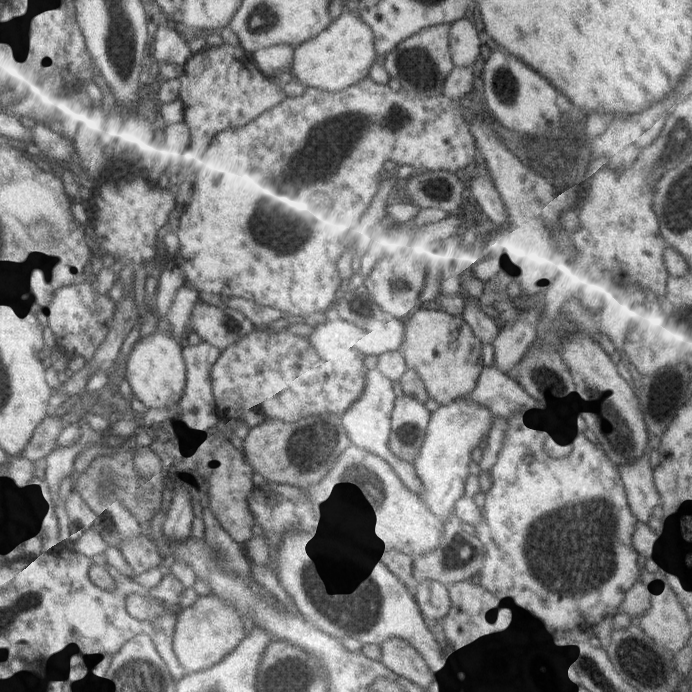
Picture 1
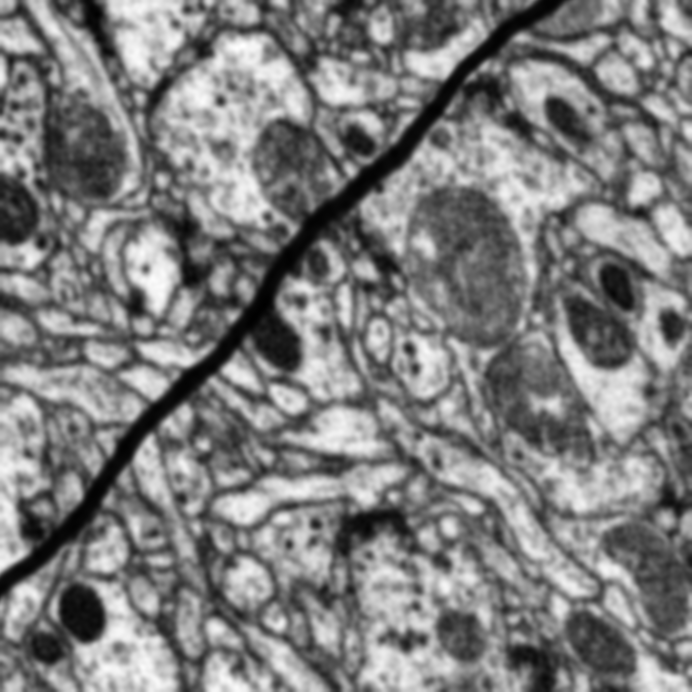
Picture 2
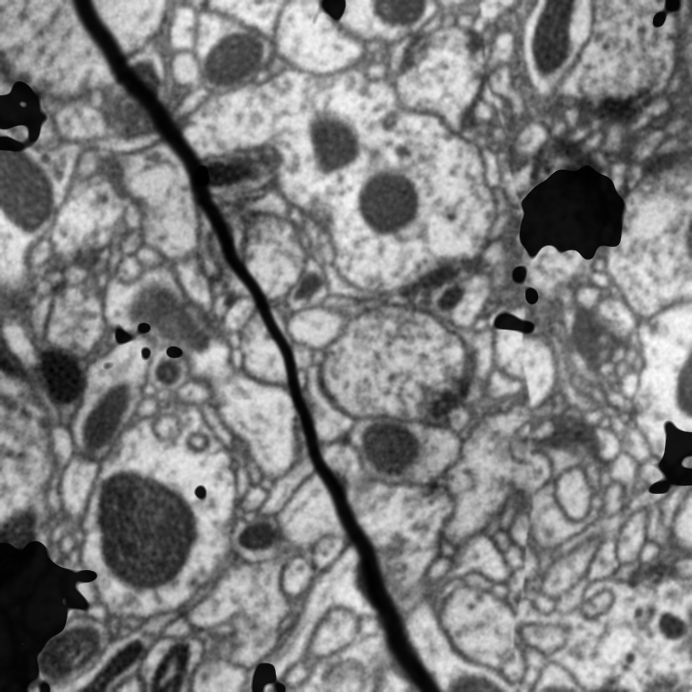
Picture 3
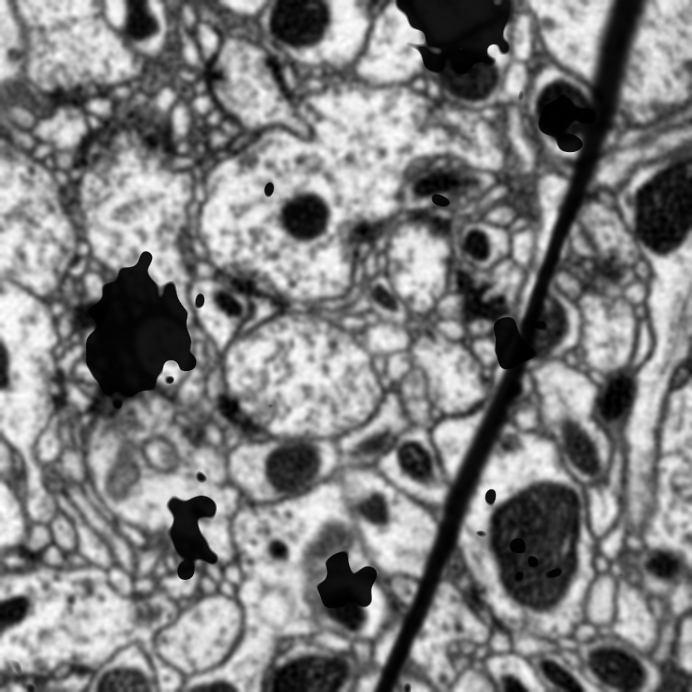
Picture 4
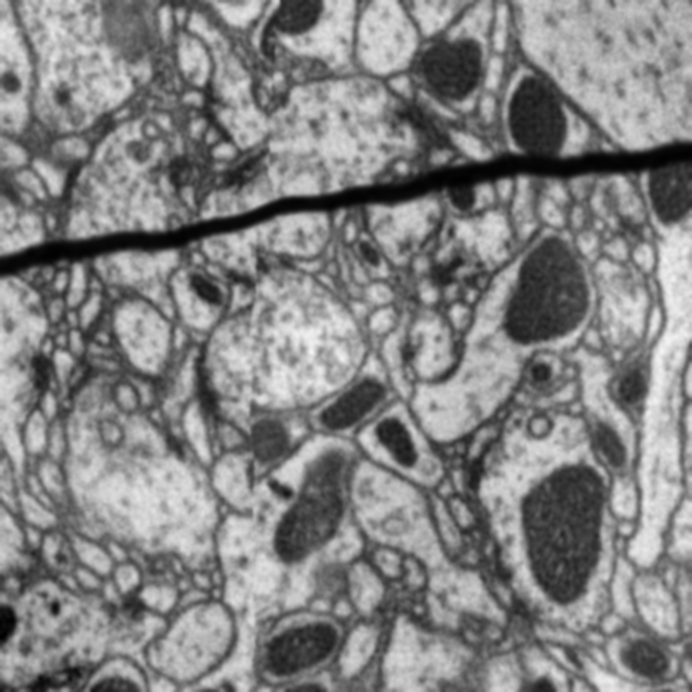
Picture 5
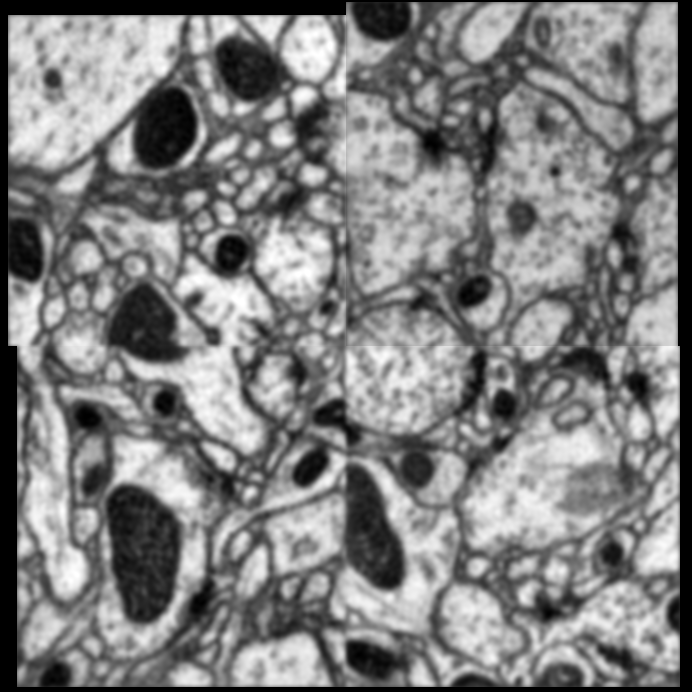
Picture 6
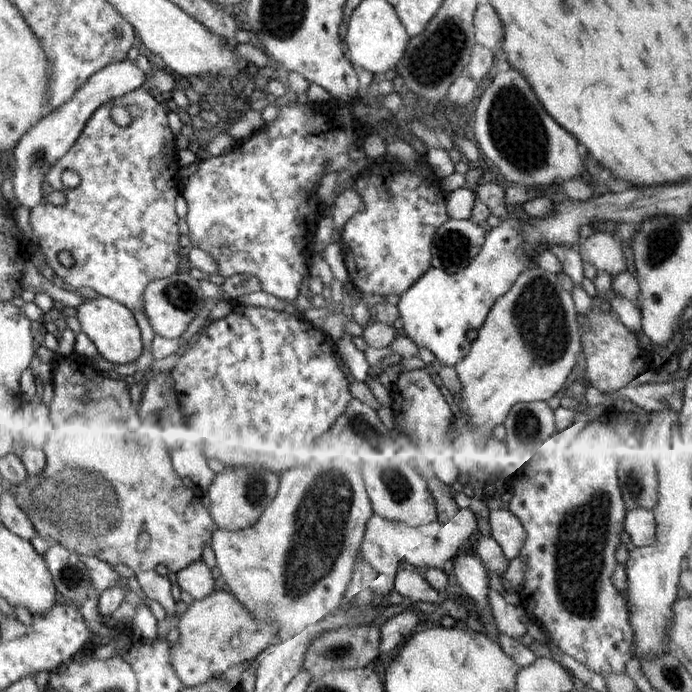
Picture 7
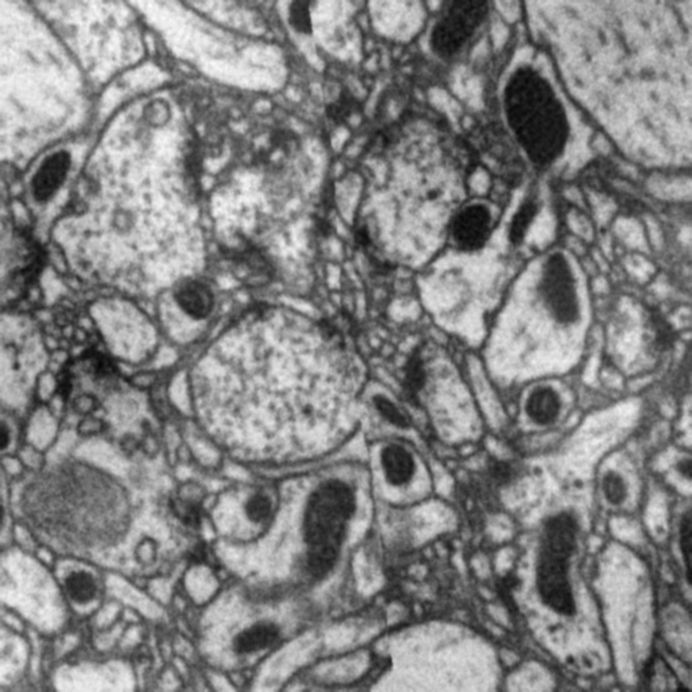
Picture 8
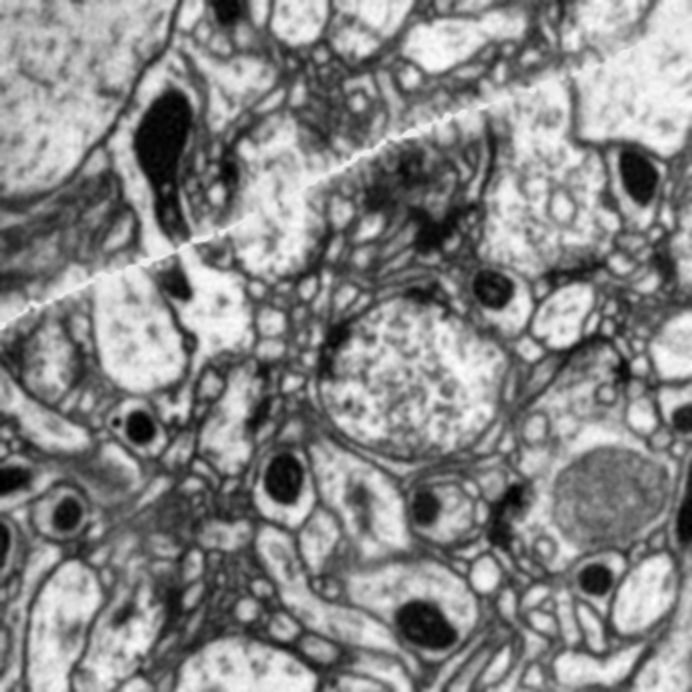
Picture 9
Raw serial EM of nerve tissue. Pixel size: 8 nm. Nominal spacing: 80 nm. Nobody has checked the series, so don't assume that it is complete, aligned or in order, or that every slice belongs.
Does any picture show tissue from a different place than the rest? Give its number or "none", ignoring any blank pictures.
2

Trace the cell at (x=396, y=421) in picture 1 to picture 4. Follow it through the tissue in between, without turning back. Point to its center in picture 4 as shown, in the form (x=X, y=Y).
(x=413, y=468)

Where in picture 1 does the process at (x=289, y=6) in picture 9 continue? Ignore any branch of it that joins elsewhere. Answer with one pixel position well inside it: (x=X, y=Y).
(x=342, y=57)

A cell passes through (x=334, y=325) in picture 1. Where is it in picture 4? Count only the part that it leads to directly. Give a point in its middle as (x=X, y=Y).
(x=383, y=339)

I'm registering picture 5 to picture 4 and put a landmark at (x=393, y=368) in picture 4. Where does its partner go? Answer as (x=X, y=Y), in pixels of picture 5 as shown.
(x=374, y=330)

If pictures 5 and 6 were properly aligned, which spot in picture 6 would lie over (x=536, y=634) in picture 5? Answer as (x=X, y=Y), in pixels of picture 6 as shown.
(x=171, y=651)

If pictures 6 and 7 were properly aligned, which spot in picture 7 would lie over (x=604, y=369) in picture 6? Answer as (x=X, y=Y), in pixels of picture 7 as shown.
(x=56, y=383)

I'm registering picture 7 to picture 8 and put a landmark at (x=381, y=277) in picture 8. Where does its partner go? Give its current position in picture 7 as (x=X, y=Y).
(x=365, y=300)

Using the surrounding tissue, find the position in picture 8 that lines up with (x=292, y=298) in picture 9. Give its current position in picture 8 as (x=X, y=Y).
(x=388, y=280)

